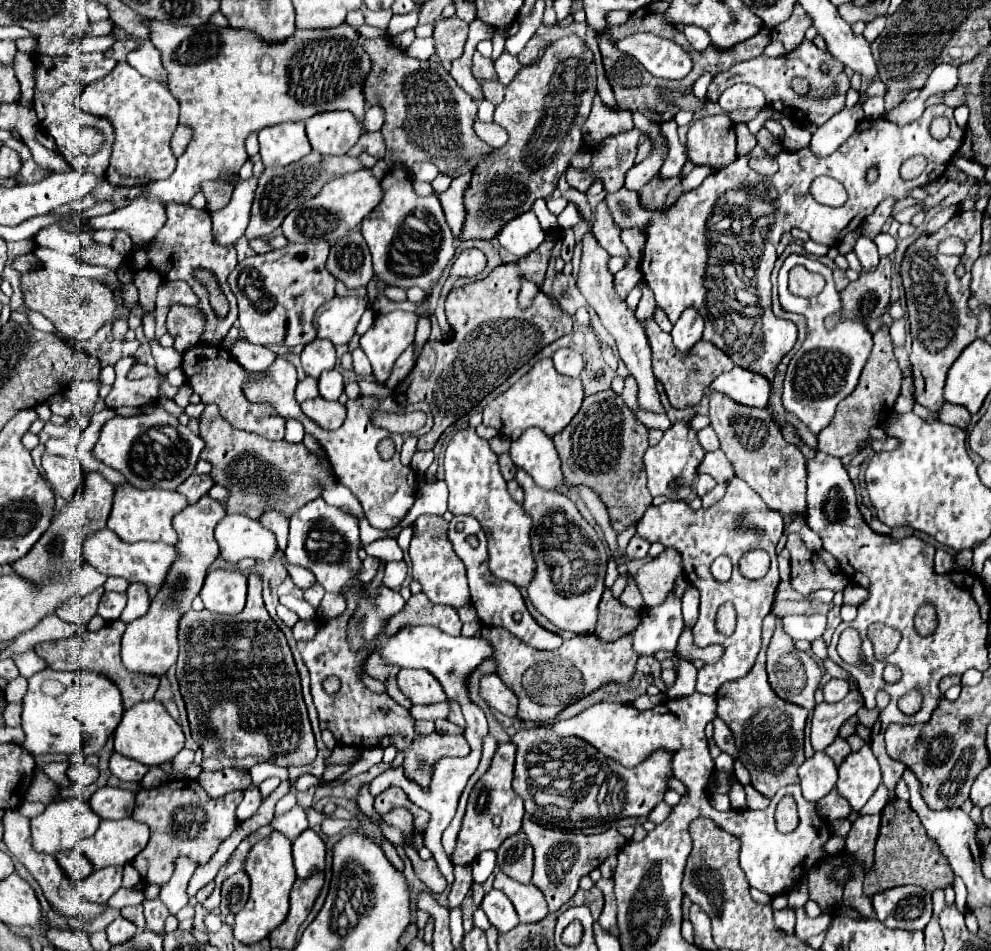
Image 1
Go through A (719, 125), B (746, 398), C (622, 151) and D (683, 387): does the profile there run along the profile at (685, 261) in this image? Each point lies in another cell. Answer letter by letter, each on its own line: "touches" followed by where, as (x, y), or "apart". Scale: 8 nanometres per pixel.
A: touches (726, 166)
B: touches (754, 371)
C: touches (615, 191)
D: touches (720, 349)

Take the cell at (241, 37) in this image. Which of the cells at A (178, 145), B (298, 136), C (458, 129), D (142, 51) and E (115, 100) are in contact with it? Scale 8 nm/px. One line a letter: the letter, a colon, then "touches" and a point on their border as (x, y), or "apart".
A: touches (189, 139)
B: touches (280, 123)
C: touches (367, 73)
D: touches (160, 59)
E: touches (176, 101)

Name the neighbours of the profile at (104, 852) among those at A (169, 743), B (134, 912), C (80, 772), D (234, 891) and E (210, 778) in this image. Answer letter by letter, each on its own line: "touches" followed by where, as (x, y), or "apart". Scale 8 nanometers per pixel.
A: apart
B: apart
C: apart
D: apart
E: apart

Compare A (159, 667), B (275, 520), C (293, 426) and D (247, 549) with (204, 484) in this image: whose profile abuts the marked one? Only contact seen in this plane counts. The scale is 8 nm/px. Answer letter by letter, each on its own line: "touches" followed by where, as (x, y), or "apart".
A: touches (198, 500)
B: apart
C: apart
D: apart

